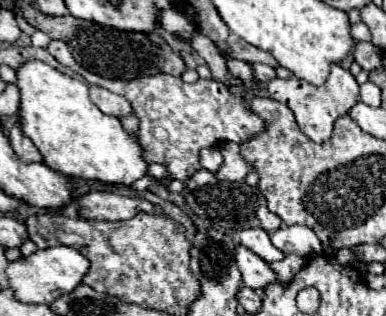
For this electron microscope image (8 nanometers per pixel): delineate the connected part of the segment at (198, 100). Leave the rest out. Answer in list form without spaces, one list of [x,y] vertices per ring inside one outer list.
[[[51,40],[47,48],[63,66],[69,66],[71,70],[83,74],[83,78],[89,84],[103,86],[119,96],[125,96],[131,106],[135,116],[139,118],[139,144],[143,148],[143,158],[147,164],[163,164],[171,178],[175,180],[189,180],[197,170],[201,170],[199,164],[199,150],[205,146],[221,146],[221,142],[245,142],[247,138],[263,132],[265,124],[259,116],[255,116],[245,104],[243,98],[255,96],[255,76],[251,72],[251,66],[247,62],[239,60],[227,60],[227,66],[233,76],[241,78],[245,84],[245,90],[237,96],[233,96],[225,84],[217,80],[203,80],[199,78],[193,84],[183,82],[181,78],[169,76],[169,74],[155,74],[155,76],[145,76],[145,78],[135,78],[135,80],[107,80],[97,74],[91,74],[83,70],[71,56],[69,48],[61,40]]]

